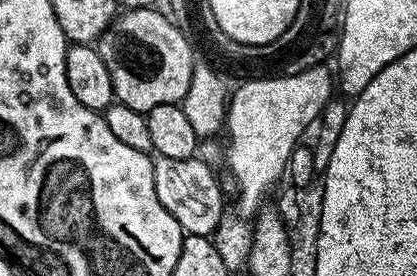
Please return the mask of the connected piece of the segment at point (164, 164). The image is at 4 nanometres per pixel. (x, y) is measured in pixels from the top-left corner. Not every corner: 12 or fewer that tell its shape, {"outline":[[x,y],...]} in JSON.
{"outline":[[156,157],[157,200],[187,234],[214,235],[223,190],[201,160]]}

